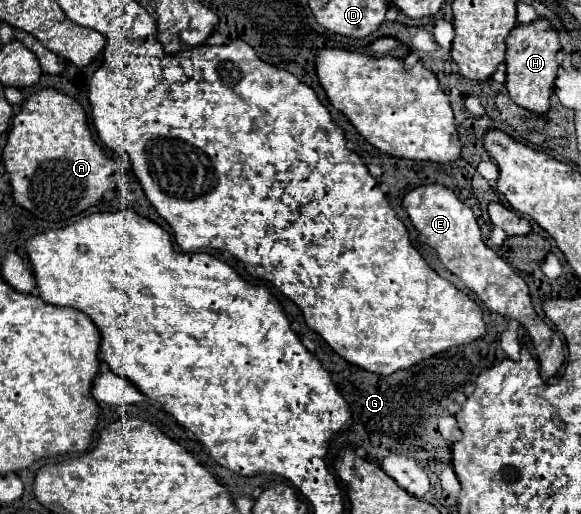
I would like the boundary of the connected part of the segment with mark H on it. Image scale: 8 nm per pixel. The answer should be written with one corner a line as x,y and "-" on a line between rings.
538,18
530,24
518,24
510,30
506,50
506,88
510,98
518,106
524,106
526,110
532,110
536,114
544,114
550,108
550,94
560,66
558,52
560,52
558,30
546,18

